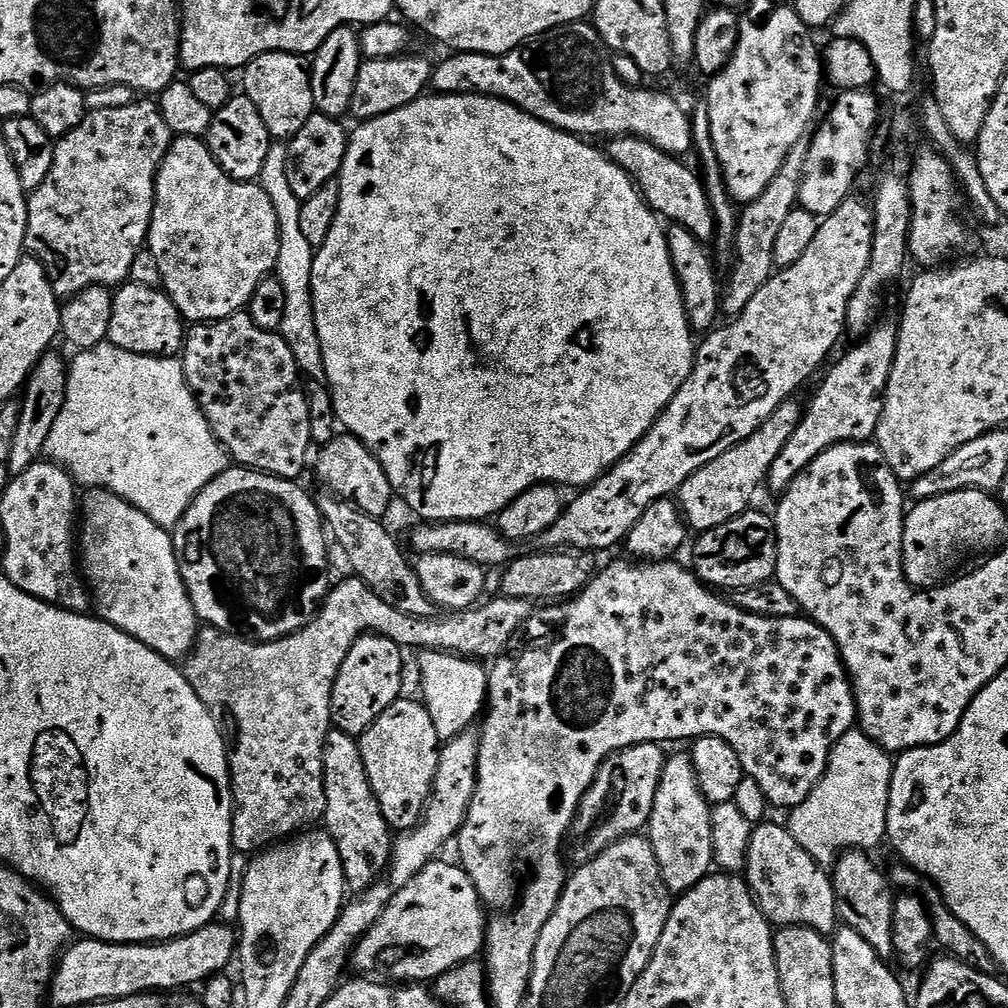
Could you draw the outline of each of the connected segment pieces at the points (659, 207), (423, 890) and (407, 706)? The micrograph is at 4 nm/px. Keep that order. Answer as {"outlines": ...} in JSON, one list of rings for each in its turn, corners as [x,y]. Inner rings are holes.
{"outlines":[[[[618,136],[609,139],[607,144],[608,158],[634,181],[640,195],[657,216],[672,224],[689,228],[699,240],[712,242],[717,239],[715,215],[711,210],[704,181],[695,171],[692,173],[683,164],[685,162],[683,159],[658,150],[658,146],[637,136]]],[[[442,859],[431,860],[405,888],[398,890],[386,906],[382,918],[356,944],[351,967],[368,978],[379,978],[384,982],[423,985],[434,982],[456,964],[477,959],[485,951],[488,922],[484,903],[480,900],[474,882],[465,874],[463,867],[447,865]]],[[[407,698],[398,699],[359,737],[359,742],[367,780],[371,784],[371,789],[374,790],[375,797],[378,798],[384,820],[396,832],[415,828],[431,797],[433,778],[437,774],[442,747],[442,741],[437,738],[437,731],[434,729],[434,722],[430,719],[428,709],[421,701],[414,702]]]]}

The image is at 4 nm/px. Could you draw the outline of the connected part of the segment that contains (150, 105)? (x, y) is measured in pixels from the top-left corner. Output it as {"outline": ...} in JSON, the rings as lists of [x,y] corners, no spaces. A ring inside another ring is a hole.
{"outline":[[[140,98],[126,106],[114,106],[110,110],[89,112],[84,117],[82,123],[74,126],[74,130],[70,130],[70,134],[66,134],[56,140],[54,166],[50,170],[50,174],[46,174],[46,182],[42,182],[42,186],[38,186],[38,190],[34,190],[28,196],[28,221],[26,222],[24,246],[27,255],[34,257],[46,270],[46,274],[52,283],[52,289],[55,290],[57,297],[67,298],[75,296],[82,289],[89,288],[91,284],[119,286],[129,279],[130,266],[134,264],[134,258],[140,252],[145,251],[148,242],[148,231],[150,230],[152,215],[154,214],[156,175],[166,158],[166,154],[170,150],[173,139],[174,134],[170,130],[170,126],[166,126],[166,118],[162,118],[159,103],[152,98]]]}

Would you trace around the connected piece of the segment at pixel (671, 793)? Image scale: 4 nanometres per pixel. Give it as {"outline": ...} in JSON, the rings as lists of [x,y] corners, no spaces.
{"outline":[[[687,751],[680,752],[677,756],[669,755],[664,762],[658,794],[654,800],[654,810],[646,825],[647,839],[652,841],[652,849],[658,858],[660,873],[669,893],[686,893],[698,886],[698,882],[702,882],[713,871],[716,847],[712,833],[712,809],[713,805],[708,803],[698,784],[698,774],[692,765],[691,755]]]}

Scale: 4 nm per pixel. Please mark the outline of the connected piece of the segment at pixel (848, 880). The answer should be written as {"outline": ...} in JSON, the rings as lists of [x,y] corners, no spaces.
{"outline":[[[845,850],[831,869],[832,885],[838,902],[840,919],[847,927],[853,928],[866,938],[871,949],[884,961],[891,961],[896,955],[894,950],[894,888],[889,877],[880,873],[880,868],[864,850]]]}

